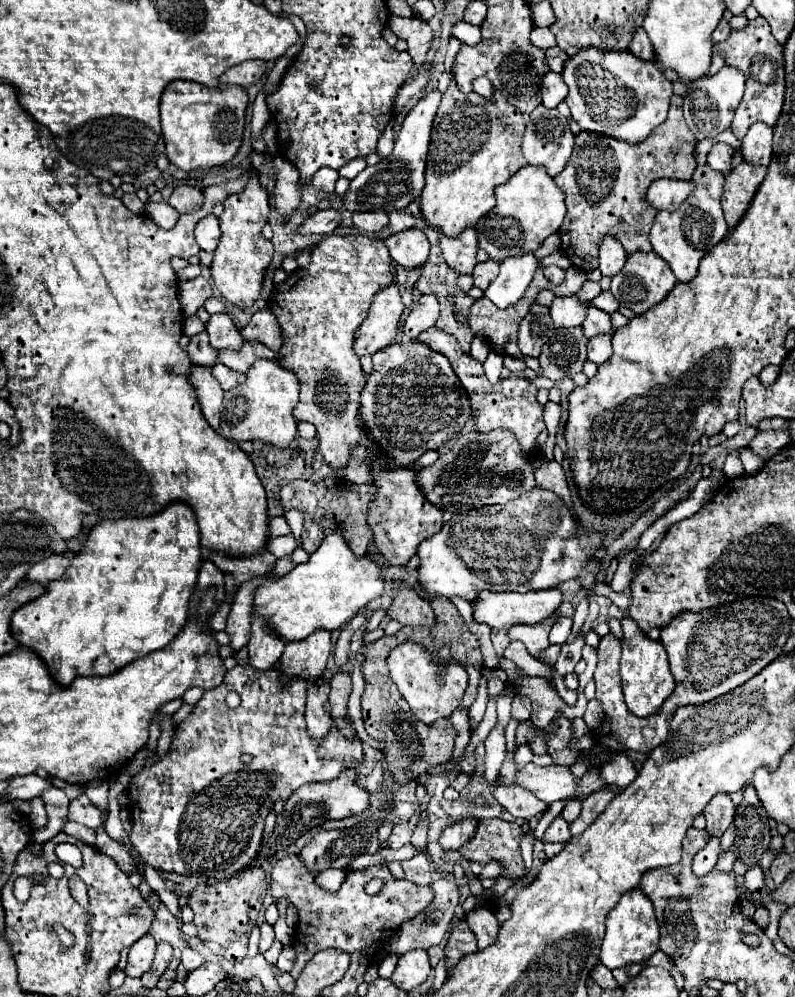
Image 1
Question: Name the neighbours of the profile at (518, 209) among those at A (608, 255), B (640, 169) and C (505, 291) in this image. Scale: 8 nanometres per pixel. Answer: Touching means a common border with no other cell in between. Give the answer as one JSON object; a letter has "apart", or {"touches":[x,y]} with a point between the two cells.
{"A":"apart","B":{"touches":[564,202]},"C":{"touches":[516,256]}}

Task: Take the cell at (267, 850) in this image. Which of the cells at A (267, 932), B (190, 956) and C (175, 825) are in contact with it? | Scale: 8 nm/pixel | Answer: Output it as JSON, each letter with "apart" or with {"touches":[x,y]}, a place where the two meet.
{"A":"apart","B":"apart","C":{"touches":[319,782]}}

